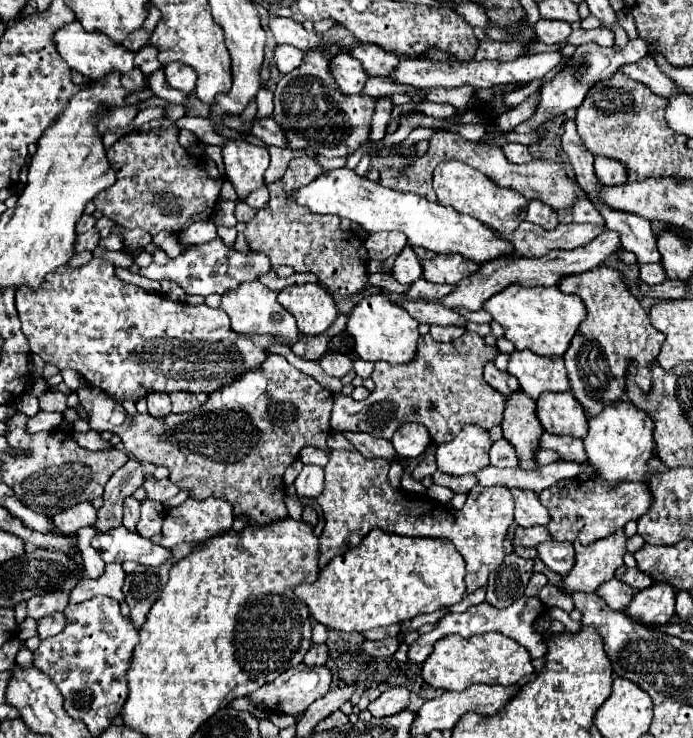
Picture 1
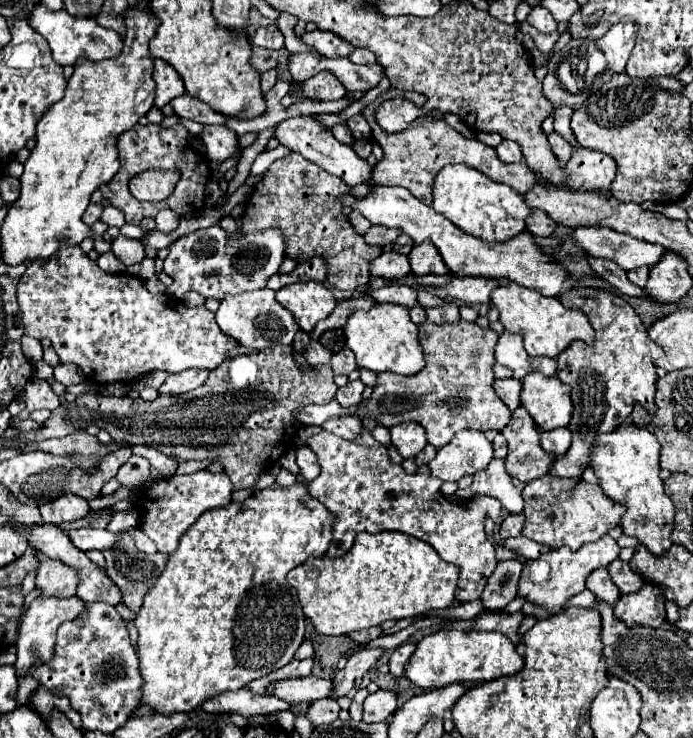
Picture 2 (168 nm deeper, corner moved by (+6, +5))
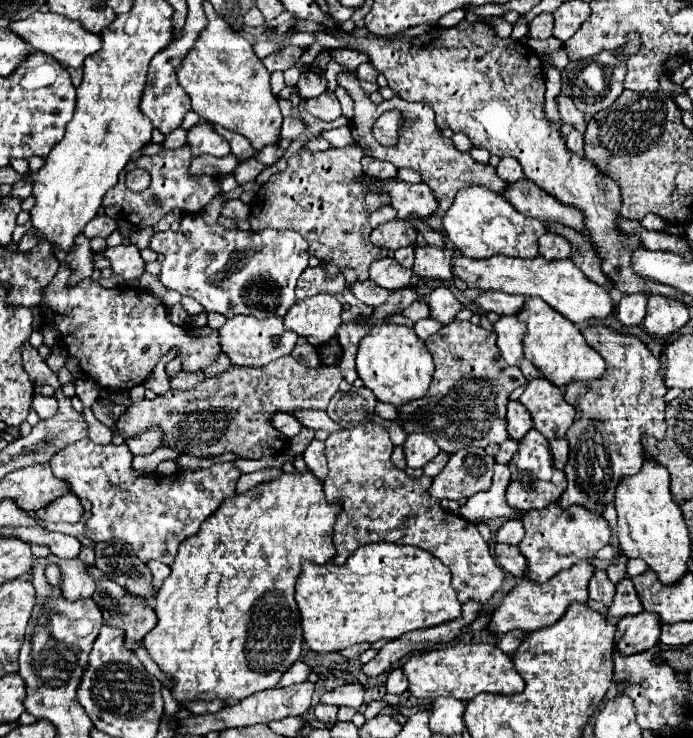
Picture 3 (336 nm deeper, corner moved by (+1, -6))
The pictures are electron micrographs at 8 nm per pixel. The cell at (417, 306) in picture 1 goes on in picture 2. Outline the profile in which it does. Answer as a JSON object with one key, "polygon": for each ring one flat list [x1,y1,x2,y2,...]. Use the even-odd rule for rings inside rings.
{"polygon":[[387,285,387,287,371,291,371,295,379,303,397,303,397,305,403,305,403,307,409,307,409,309,419,307,417,289,407,287,407,285]]}

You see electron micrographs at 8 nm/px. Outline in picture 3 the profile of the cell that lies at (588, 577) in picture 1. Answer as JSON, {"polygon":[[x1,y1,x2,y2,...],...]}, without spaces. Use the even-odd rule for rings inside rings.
{"polygon":[[582,560,572,568,558,572,554,578,550,578,544,584,534,584,534,582,530,584,530,580,524,580,524,578,518,580,518,584,506,594,502,604,492,612,488,632,502,636,512,630,534,632,538,628,552,626,558,618,562,618,562,614,572,602,588,602,588,580,592,578,592,572,594,572,594,566]]}

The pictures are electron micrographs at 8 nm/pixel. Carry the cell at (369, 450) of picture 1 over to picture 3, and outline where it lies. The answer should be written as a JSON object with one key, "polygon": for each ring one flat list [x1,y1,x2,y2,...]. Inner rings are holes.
{"polygon":[[300,408,300,410,294,410,290,414,294,414,296,420,302,420,302,426,308,426,312,430,318,430,318,428,322,428,326,432,338,432,340,430,340,424,330,420,330,416,322,410,304,410,304,408]]}

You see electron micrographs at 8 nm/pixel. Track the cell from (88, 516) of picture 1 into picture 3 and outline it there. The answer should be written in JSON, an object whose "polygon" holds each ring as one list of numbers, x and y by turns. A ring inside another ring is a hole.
{"polygon":[[68,492,60,496,60,500,52,500,52,504,48,504,46,508,40,508,38,516,48,522,78,522,82,512,84,508,80,500,72,492]]}

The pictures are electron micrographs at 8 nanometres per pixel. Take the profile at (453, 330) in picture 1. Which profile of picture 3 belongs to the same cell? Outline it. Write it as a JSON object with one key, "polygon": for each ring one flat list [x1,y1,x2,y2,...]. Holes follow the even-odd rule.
{"polygon":[[436,286,428,296,430,316,442,324,450,324,454,316,464,308,462,302,444,286]]}

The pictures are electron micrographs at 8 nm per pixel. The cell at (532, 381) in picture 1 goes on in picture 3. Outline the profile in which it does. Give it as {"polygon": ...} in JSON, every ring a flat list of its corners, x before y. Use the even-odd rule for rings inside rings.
{"polygon":[[500,316,500,320,494,322,494,332,498,334,496,346,500,348,502,358,508,364,518,366,524,372,526,380,540,378,540,372,522,354,522,338,526,334,526,328,522,328,522,322,516,316]]}

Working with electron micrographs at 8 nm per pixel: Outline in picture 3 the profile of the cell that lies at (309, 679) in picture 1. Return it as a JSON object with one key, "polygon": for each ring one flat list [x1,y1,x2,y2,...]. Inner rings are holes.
{"polygon":[[344,684,334,690,328,690,322,696,324,704,334,704,334,706,350,706,358,710,364,704,364,692,366,688,362,684]]}

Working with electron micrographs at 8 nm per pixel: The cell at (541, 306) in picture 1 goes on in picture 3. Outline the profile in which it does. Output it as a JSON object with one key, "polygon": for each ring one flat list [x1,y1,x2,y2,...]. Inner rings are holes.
{"polygon":[[526,298,524,310,518,314,528,328,524,336,524,356,542,372,542,378,550,380,554,386,568,386,570,382,590,382,602,378,604,374,604,360,602,356,588,346,580,328,566,320,560,312,546,306,544,300]]}

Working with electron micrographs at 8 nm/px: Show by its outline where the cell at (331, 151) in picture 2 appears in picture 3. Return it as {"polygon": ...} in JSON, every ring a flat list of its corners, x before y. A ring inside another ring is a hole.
{"polygon":[[364,178,370,186,384,186,390,194,392,208,396,208,398,218,406,220,410,212,414,216,422,216,424,220,434,214,434,208,438,208,438,200,434,200,434,192,426,188,426,184,408,184,404,180,376,180,376,178]]}

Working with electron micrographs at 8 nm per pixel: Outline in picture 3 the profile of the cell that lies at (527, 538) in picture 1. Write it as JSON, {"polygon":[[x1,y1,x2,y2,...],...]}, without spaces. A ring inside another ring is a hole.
{"polygon":[[508,520,502,524,502,528,496,532,496,542,504,544,518,544,524,538,524,526,520,520]]}

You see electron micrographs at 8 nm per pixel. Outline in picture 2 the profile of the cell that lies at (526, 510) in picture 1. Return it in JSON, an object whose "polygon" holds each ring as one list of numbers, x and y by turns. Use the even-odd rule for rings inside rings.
{"polygon":[[491,459,487,469,473,475,473,485,469,489,458,489,455,495,463,501,473,495,491,495,501,501,509,513,523,513,523,485,511,483,509,473,503,467,503,459]]}

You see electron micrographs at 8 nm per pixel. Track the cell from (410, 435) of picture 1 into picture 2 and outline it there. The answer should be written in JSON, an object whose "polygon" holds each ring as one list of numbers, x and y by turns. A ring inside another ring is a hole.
{"polygon":[[401,423,401,425,395,425,389,429,391,433,391,443,393,447,399,451,399,455,403,459,411,459,415,457,425,445,427,445,427,439,425,439,425,429,419,425,419,423]]}

